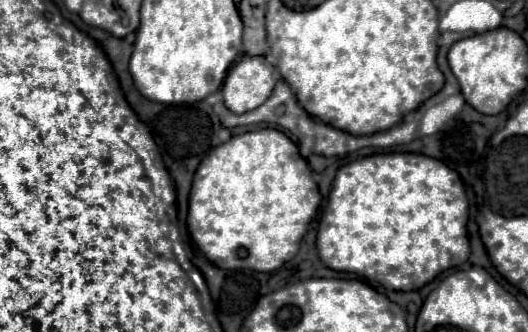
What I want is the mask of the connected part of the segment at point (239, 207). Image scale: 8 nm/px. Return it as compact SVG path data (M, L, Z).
M258 129L258 131L248 131L248 133L240 133L240 135L234 135L232 141L228 143L222 143L217 147L212 148L206 159L198 165L196 173L194 173L194 181L192 181L192 187L189 197L189 209L188 209L188 231L192 235L192 241L198 245L198 249L218 267L222 269L252 269L252 271L262 271L262 273L268 273L268 271L274 271L274 269L280 269L286 261L290 261L296 253L298 253L298 247L300 247L300 241L320 205L322 197L318 193L318 185L316 181L312 179L312 171L306 163L306 159L298 153L298 147L294 145L294 141L290 137L286 137L282 131L278 129Z

